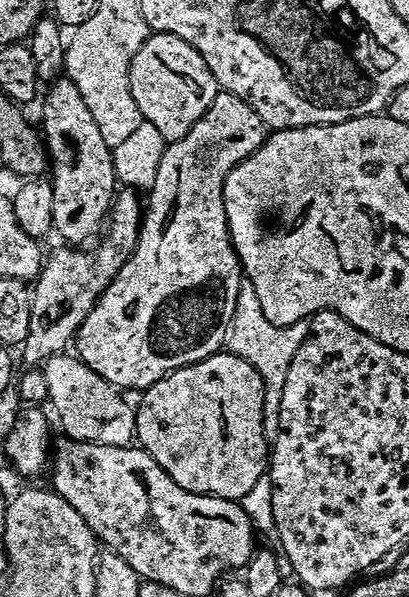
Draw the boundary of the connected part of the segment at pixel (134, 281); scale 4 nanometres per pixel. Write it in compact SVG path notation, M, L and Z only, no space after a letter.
M218 91L217 97L213 99L207 110L207 114L203 114L203 118L199 118L199 122L195 122L195 126L191 126L191 130L187 134L183 134L183 138L164 145L165 153L160 153L157 161L155 182L148 189L149 200L147 196L147 207L143 212L137 248L129 255L129 261L122 266L117 277L106 286L105 292L97 300L97 305L91 310L91 314L87 314L87 318L81 324L81 328L77 331L75 337L76 355L80 356L84 364L91 366L91 370L95 370L95 374L99 374L104 380L111 382L114 388L118 390L150 388L151 385L159 382L169 373L191 366L208 356L213 356L226 347L229 330L233 326L235 310L241 293L243 269L241 259L237 257L237 251L233 245L233 238L229 233L229 219L225 213L225 180L235 170L235 166L239 166L250 154L259 150L259 146L265 140L266 135L267 129L263 118L259 118L259 114L255 114L255 110L251 110L251 106L247 106L247 102L243 102L243 98L239 98L230 92Z

